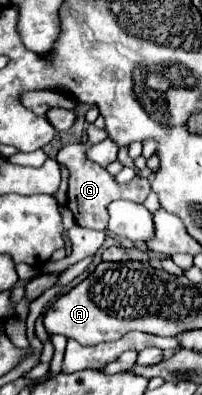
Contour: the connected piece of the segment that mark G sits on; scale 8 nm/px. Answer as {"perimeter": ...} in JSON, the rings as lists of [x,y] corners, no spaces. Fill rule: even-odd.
{"perimeter":[[[93,123],[89,124],[87,128],[87,141],[84,144],[69,144],[69,146],[63,146],[57,154],[57,162],[59,164],[65,164],[71,172],[69,176],[69,192],[67,192],[67,206],[69,210],[73,212],[75,216],[75,222],[83,228],[89,228],[89,230],[105,230],[107,228],[107,204],[113,202],[113,200],[133,200],[133,202],[145,202],[151,186],[149,186],[149,180],[147,178],[141,178],[141,176],[135,176],[129,184],[117,184],[115,178],[105,170],[101,168],[99,164],[91,162],[85,158],[85,147],[89,148],[108,137],[104,129],[98,129]]]}

